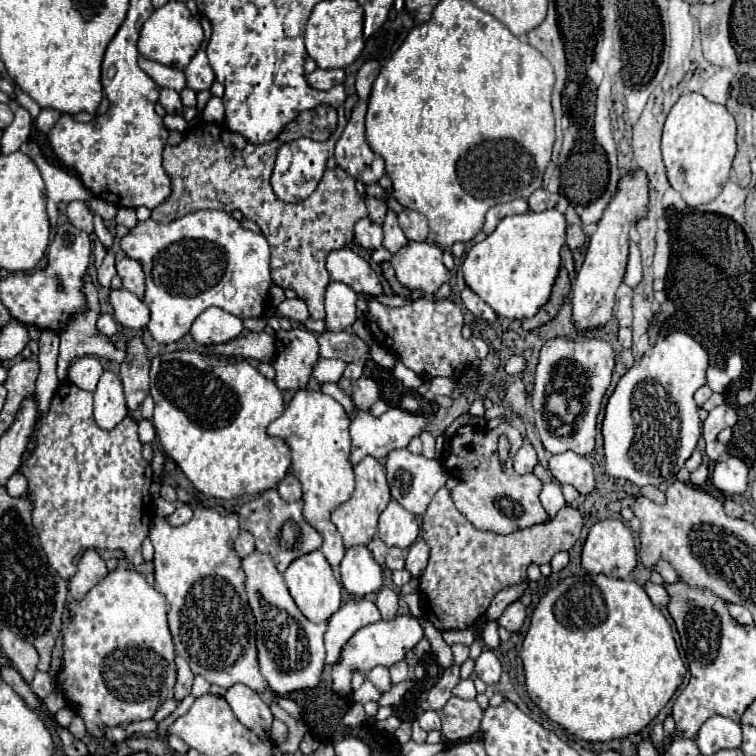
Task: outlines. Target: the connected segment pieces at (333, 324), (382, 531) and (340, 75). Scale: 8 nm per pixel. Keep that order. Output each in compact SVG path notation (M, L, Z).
M332 281L326 289L326 329L330 333L344 331L356 321L356 293L338 281Z
M390 501L388 507L380 513L378 535L388 547L408 549L418 537L420 525L416 515L406 511L398 501Z
M316 69L314 73L306 75L308 85L314 89L320 89L320 91L332 89L334 85L344 83L344 79L346 79L344 69Z

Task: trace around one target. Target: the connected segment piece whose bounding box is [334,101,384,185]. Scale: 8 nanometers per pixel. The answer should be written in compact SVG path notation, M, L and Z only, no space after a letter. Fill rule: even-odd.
M358 101L348 125L336 143L334 159L338 167L342 167L350 177L370 185L378 183L378 179L384 175L384 159L374 153L364 139L364 117L366 101Z

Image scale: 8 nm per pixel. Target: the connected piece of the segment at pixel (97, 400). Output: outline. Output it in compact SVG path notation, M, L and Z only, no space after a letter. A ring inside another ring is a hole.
M104 371L94 391L94 421L100 429L114 429L128 415L122 381L116 373Z

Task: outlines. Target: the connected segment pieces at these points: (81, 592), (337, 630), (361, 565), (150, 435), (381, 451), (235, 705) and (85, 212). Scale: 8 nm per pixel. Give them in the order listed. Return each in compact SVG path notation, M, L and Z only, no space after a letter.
M94 549L84 551L84 555L78 561L78 571L70 579L70 595L72 595L72 599L76 599L76 601L84 599L86 593L94 585L98 585L106 575L108 575L108 571L106 571L104 559Z
M350 599L346 601L330 619L324 637L326 643L326 665L334 665L340 657L342 645L362 627L380 621L380 611L370 599Z
M362 545L346 549L340 563L342 585L350 595L370 595L382 587L382 567L374 561L370 551Z
M142 420L138 424L138 436L143 444L153 442L156 436L156 432L151 421Z
M392 407L380 417L374 417L368 411L356 411L356 413L350 413L350 419L352 419L352 425L350 425L352 455L350 455L350 459L352 459L354 465L360 463L368 455L374 457L374 459L384 459L392 449L406 447L410 443L410 439L420 435L424 431L424 427L428 425L428 417L408 413L408 411L400 409L400 407Z
M236 683L226 691L224 697L242 725L256 731L258 737L262 737L262 739L270 737L272 713L256 691L252 691L250 687L246 687L242 683Z
M70 201L68 207L66 207L66 215L70 219L70 223L86 233L92 233L94 231L94 225L92 225L92 211L88 209L88 205L84 201Z

